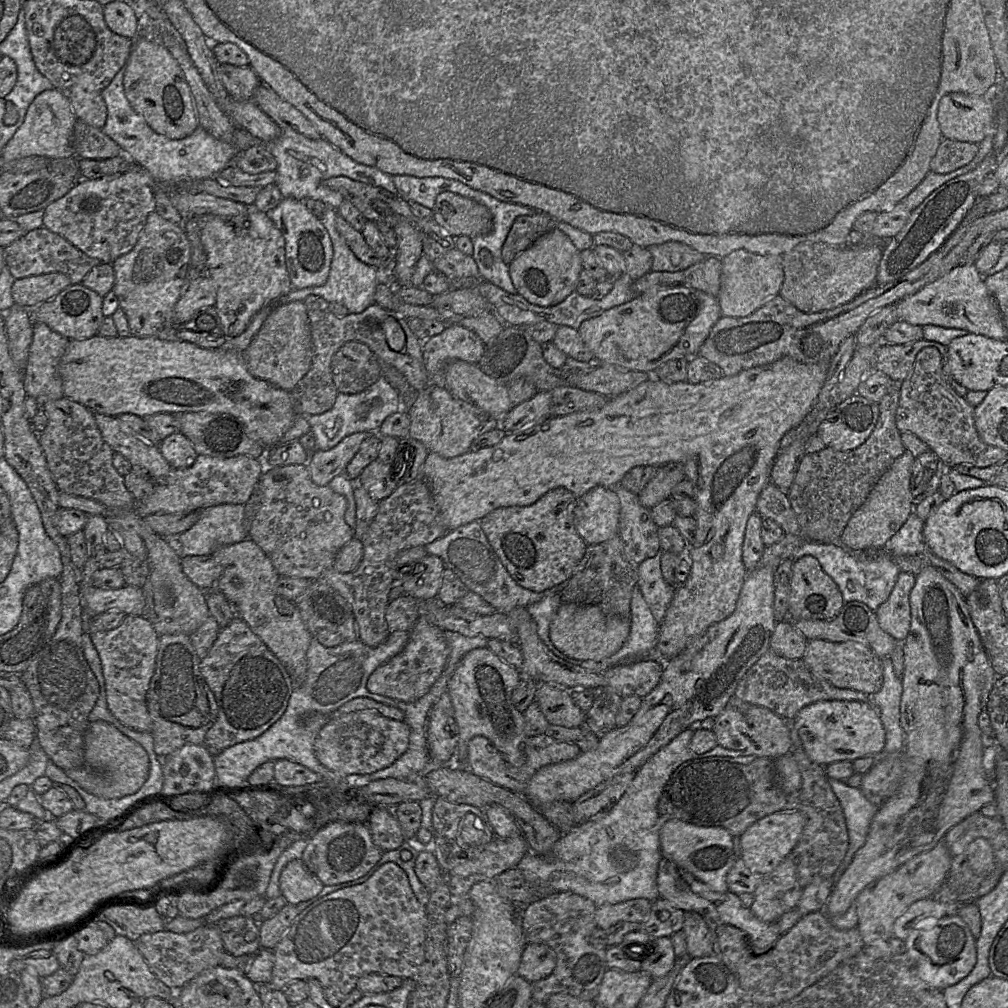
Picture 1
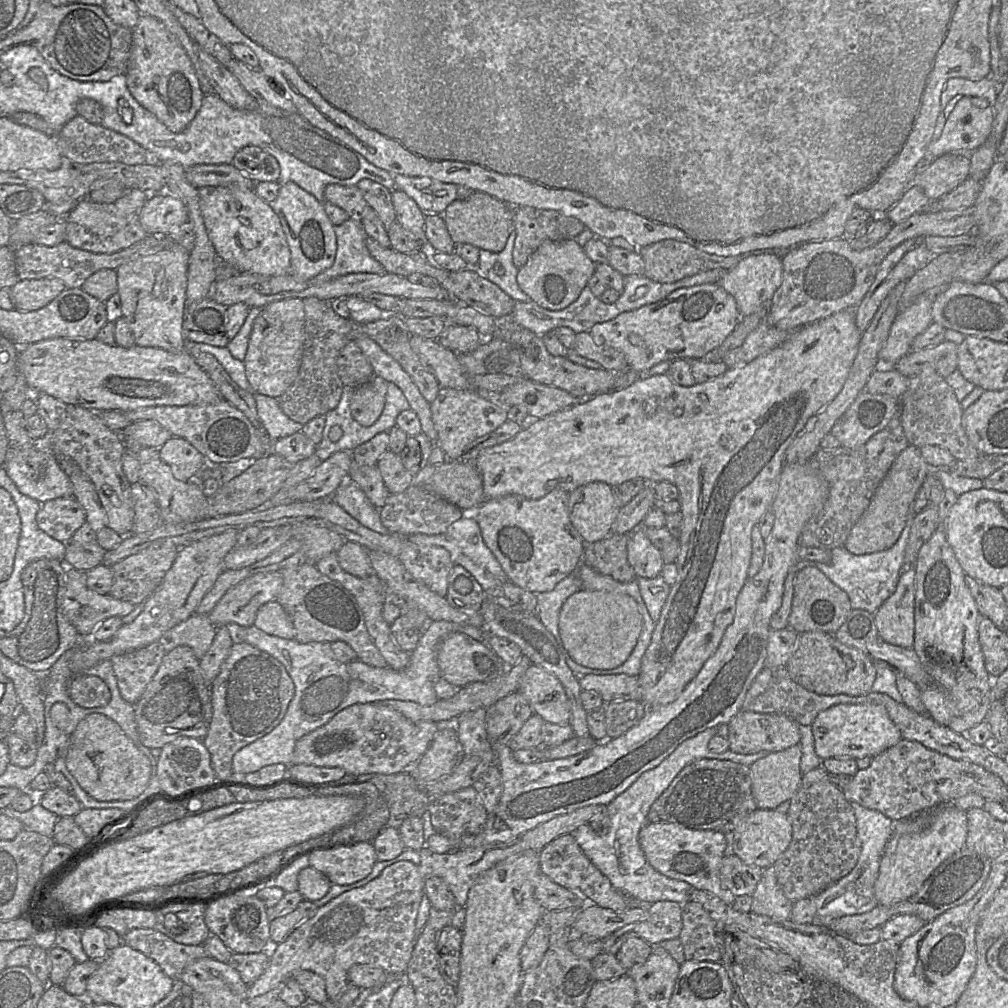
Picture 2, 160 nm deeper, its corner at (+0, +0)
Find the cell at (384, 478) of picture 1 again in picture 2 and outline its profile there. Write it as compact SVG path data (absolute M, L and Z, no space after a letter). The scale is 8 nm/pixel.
M387 450L376 464L390 494L397 494L412 485L414 475L405 467L400 454Z

